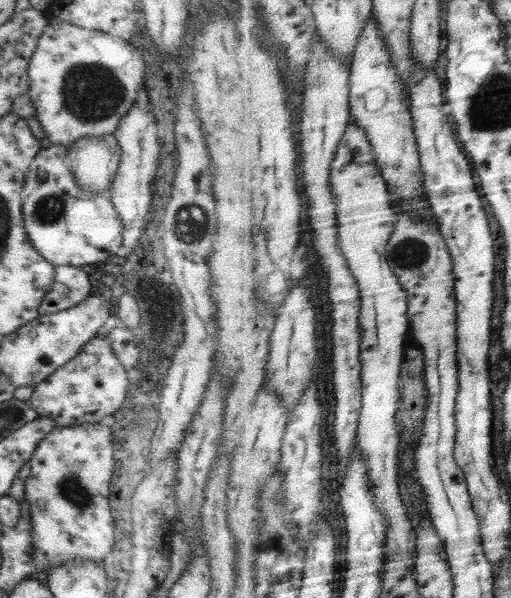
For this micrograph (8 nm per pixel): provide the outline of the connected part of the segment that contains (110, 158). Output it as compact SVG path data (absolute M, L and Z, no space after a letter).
M113 134L78 139L65 152L79 188L97 194L109 193L121 155L121 148Z

